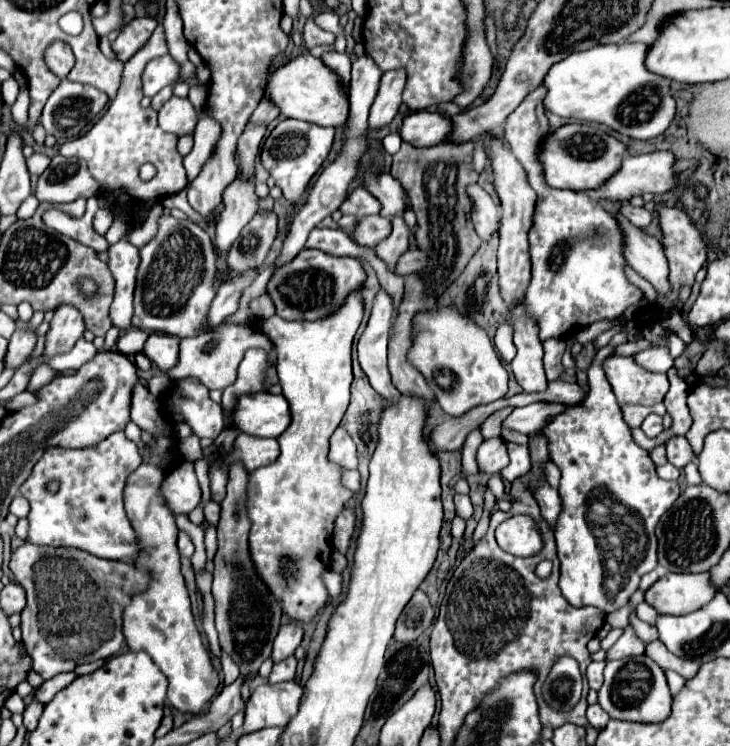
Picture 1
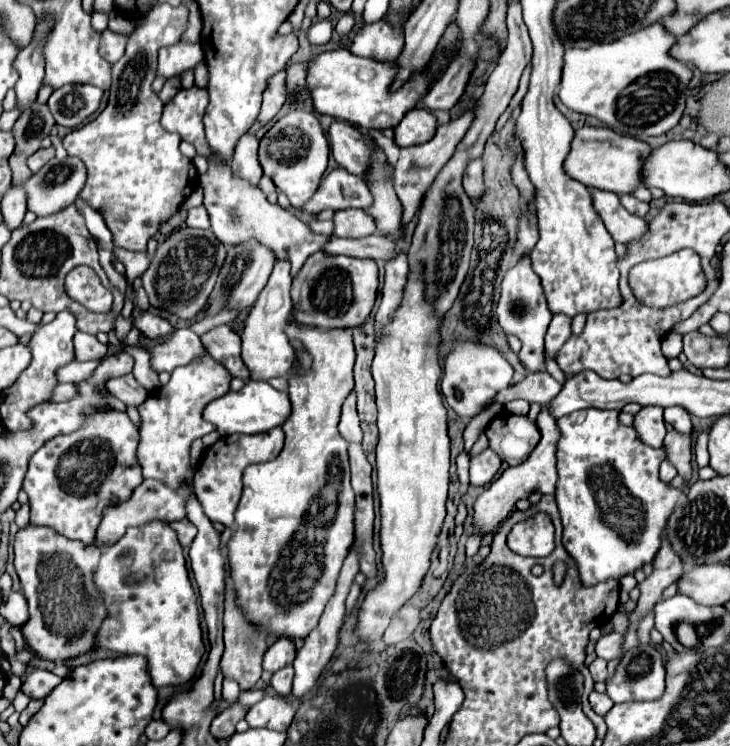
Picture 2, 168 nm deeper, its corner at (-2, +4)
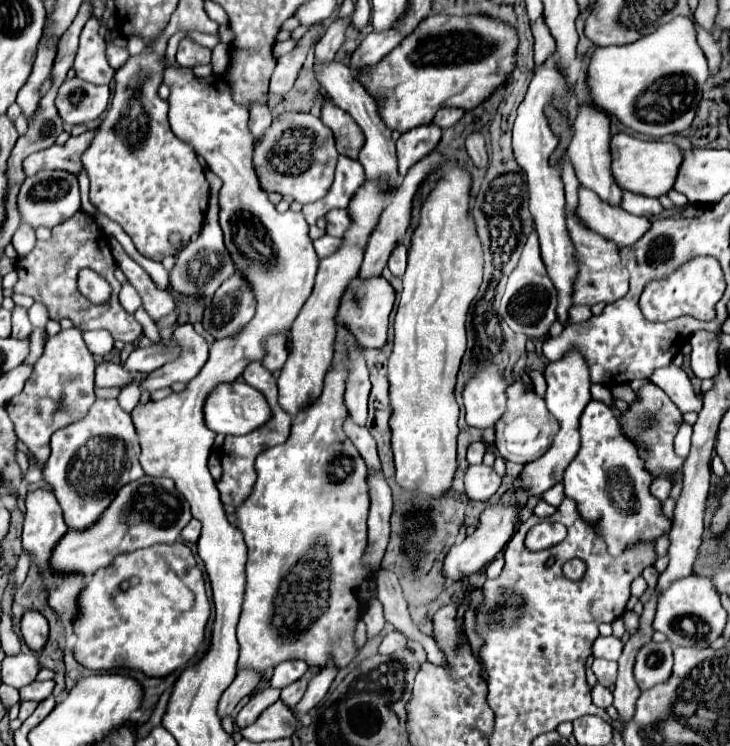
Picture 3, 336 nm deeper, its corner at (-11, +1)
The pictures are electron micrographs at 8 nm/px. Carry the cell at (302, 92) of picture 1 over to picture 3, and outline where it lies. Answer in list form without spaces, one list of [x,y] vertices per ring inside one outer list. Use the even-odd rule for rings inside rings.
[[[429,15],[419,27],[377,65],[363,67],[355,73],[355,79],[375,99],[379,117],[391,131],[405,133],[419,125],[429,125],[439,107],[463,107],[473,109],[485,101],[495,87],[505,83],[507,75],[515,67],[517,33],[505,23],[481,15]]]

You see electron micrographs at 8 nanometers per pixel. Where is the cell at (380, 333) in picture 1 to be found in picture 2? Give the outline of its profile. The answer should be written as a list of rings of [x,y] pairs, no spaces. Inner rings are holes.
[[[398,252],[392,260],[386,260],[384,264],[386,274],[384,274],[384,288],[382,288],[382,302],[380,310],[376,314],[376,336],[382,334],[384,326],[390,320],[392,310],[400,304],[406,276],[408,276],[408,258],[404,252]]]

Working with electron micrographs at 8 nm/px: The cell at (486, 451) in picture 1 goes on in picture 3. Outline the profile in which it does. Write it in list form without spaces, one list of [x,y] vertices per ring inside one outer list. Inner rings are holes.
[[[471,465],[465,473],[465,491],[475,501],[487,501],[497,493],[501,485],[501,477],[493,467],[487,465]]]

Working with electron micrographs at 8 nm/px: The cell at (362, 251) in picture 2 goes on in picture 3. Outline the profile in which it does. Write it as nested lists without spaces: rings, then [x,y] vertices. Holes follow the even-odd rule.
[[[325,235],[325,237],[317,239],[317,241],[313,241],[313,247],[315,247],[319,257],[327,257],[327,255],[333,255],[341,247],[341,239]]]

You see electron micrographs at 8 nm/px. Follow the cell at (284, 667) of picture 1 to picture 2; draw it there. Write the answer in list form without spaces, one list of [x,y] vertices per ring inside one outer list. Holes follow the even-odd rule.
[[[286,666],[272,676],[272,688],[282,696],[288,696],[292,692],[292,678],[294,678],[294,668]]]

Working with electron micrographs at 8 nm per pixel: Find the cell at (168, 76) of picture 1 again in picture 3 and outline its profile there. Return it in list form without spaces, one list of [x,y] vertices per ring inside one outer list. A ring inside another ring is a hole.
[[[181,39],[179,51],[177,51],[177,63],[181,67],[195,67],[195,65],[207,65],[211,59],[211,49],[205,49],[189,39]]]

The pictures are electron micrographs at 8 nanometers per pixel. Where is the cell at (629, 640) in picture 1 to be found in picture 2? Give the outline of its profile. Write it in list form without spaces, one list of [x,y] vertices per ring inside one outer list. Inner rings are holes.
[[[610,632],[610,634],[604,634],[596,640],[596,654],[604,660],[612,660],[618,656],[622,648],[622,634],[618,632]]]

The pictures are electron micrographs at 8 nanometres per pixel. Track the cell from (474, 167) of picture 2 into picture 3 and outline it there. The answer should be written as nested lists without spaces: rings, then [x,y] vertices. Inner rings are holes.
[[[473,133],[469,139],[467,139],[467,153],[469,157],[473,159],[475,167],[479,169],[487,169],[489,163],[487,163],[487,151],[485,151],[485,139],[481,133]]]

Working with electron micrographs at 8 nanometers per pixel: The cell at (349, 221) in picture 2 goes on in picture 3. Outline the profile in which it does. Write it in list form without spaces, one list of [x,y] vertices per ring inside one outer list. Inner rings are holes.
[[[347,209],[329,211],[325,215],[325,219],[327,219],[327,235],[331,235],[331,237],[343,237],[351,225],[351,215]]]

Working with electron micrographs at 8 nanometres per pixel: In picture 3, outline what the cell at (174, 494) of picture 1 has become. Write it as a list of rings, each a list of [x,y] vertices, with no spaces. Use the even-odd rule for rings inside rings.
[[[141,477],[127,483],[101,519],[87,531],[67,531],[67,535],[55,545],[51,565],[59,573],[83,573],[91,575],[101,567],[107,567],[117,555],[129,553],[155,543],[173,543],[179,539],[183,527],[191,521],[189,503],[179,495],[171,479]]]

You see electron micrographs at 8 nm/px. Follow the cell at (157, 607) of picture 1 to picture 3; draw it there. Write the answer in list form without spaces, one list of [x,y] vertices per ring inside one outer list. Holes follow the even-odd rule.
[[[183,541],[171,545],[157,543],[155,547],[131,551],[115,557],[115,561],[91,575],[87,587],[79,595],[79,617],[66,628],[66,646],[72,646],[74,657],[87,669],[101,673],[117,667],[143,671],[147,677],[167,677],[199,653],[205,641],[205,625],[211,607],[205,593],[203,573],[191,549]]]

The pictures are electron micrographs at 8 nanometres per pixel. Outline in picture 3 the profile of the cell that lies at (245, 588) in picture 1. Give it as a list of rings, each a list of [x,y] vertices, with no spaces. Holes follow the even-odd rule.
[[[239,669],[233,683],[225,689],[225,693],[221,695],[221,701],[219,701],[219,717],[225,717],[225,715],[231,715],[235,705],[245,697],[245,695],[251,695],[257,685],[261,683],[263,675],[259,675],[259,671],[247,671],[247,669]]]

